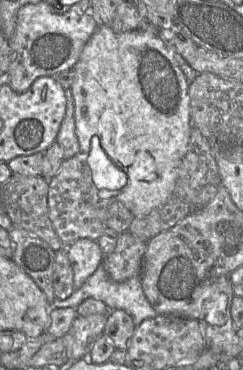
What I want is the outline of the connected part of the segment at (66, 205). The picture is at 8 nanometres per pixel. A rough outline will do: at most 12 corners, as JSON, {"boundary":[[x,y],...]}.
{"boundary":[[80,151],[49,181],[63,247],[97,241],[121,191],[99,189]]}

